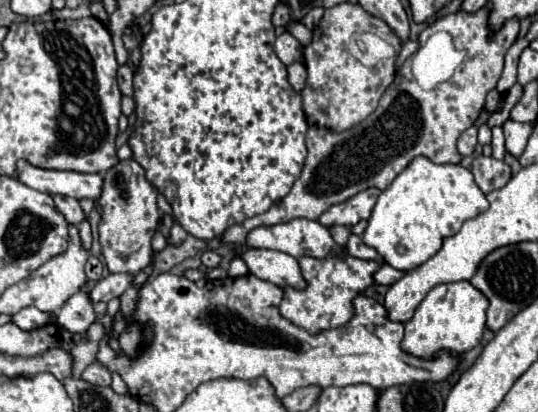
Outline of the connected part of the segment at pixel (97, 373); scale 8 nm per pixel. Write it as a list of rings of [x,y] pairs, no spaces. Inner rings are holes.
[[[94,361],[92,365],[88,365],[82,373],[82,379],[92,383],[92,385],[102,385],[102,387],[108,387],[112,383],[112,373],[98,361]]]

